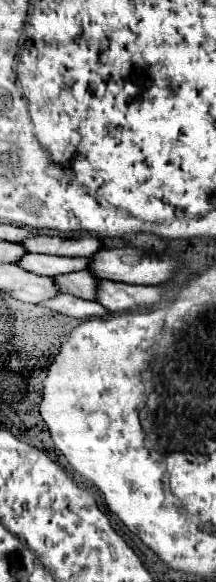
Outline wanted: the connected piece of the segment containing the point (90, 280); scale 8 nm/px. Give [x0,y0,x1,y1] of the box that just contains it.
[54,271,98,299]

